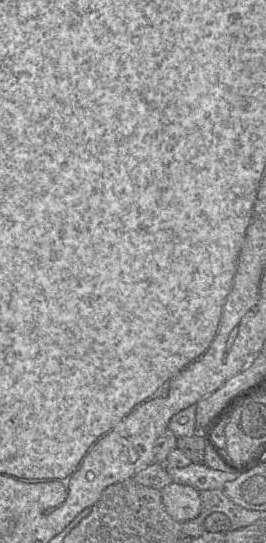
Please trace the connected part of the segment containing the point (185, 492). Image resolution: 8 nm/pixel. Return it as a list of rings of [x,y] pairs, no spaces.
[[[172,482],[161,495],[166,512],[178,522],[193,520],[200,514],[200,492],[189,485]]]

